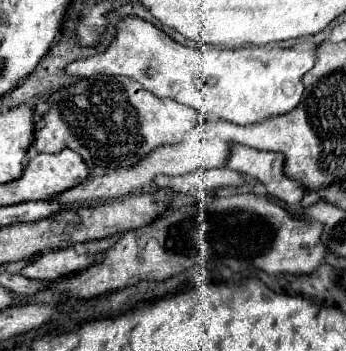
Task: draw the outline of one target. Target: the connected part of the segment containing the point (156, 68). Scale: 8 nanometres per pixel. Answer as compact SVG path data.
M125 17L119 23L119 33L107 51L73 61L67 67L69 75L127 75L135 77L145 89L157 97L169 97L193 107L201 115L225 119L237 125L259 123L267 117L287 113L297 107L303 95L301 77L315 63L315 51L297 51L285 47L185 47L175 43L155 25Z

